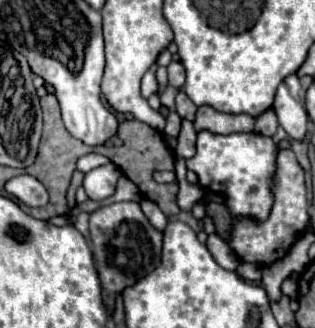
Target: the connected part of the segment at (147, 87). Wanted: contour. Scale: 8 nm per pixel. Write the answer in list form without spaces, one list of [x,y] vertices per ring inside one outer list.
[[[155,63],[142,78],[141,95],[146,99],[149,98],[152,94],[156,93],[158,89],[158,83],[156,77],[154,76],[157,68],[158,65]]]

